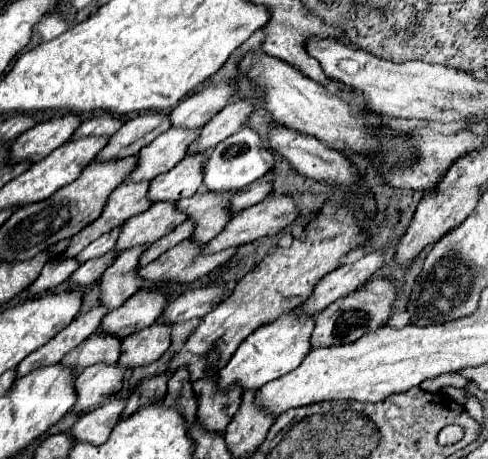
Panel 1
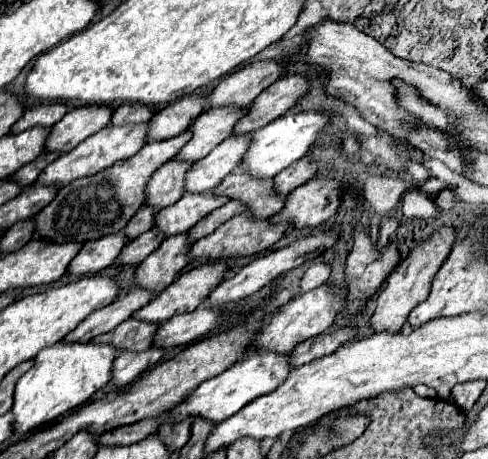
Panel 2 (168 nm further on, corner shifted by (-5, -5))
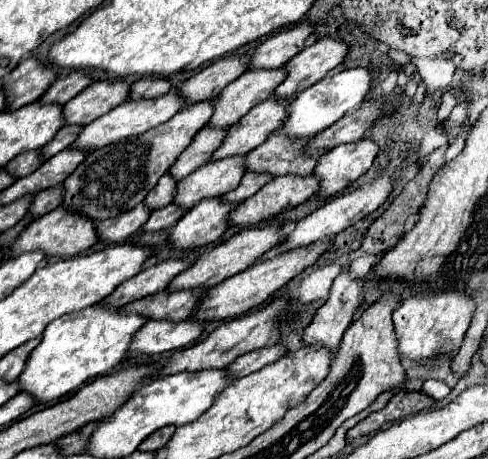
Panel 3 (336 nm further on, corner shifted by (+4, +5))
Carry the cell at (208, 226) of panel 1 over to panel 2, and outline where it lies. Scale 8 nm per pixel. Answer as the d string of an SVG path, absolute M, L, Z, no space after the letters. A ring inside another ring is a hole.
M240 168L228 174L214 190L216 194L224 194L232 200L242 200L248 204L248 210L258 214L260 218L274 216L282 210L286 198L274 194L274 180L272 178L250 178Z

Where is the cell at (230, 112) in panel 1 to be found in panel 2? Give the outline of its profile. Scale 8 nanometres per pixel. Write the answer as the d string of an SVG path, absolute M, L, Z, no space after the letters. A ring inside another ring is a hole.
M302 74L280 78L254 100L252 110L236 124L234 132L248 134L284 116L290 108L296 106L296 102L308 92L308 88L310 88L308 78Z

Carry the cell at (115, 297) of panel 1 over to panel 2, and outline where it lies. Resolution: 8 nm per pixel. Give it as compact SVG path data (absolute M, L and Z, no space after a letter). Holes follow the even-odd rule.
M188 232L166 238L160 244L160 248L156 248L146 260L138 264L136 270L138 286L160 294L166 286L174 282L174 276L190 264L188 252L192 244L194 240L190 238Z

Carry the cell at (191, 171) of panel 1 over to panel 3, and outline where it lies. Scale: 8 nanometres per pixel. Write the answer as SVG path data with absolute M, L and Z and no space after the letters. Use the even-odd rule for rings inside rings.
M267 98L265 102L251 108L243 118L227 128L227 136L213 152L211 162L229 156L243 156L263 144L265 138L281 126L281 120L285 118L285 102L289 100Z

